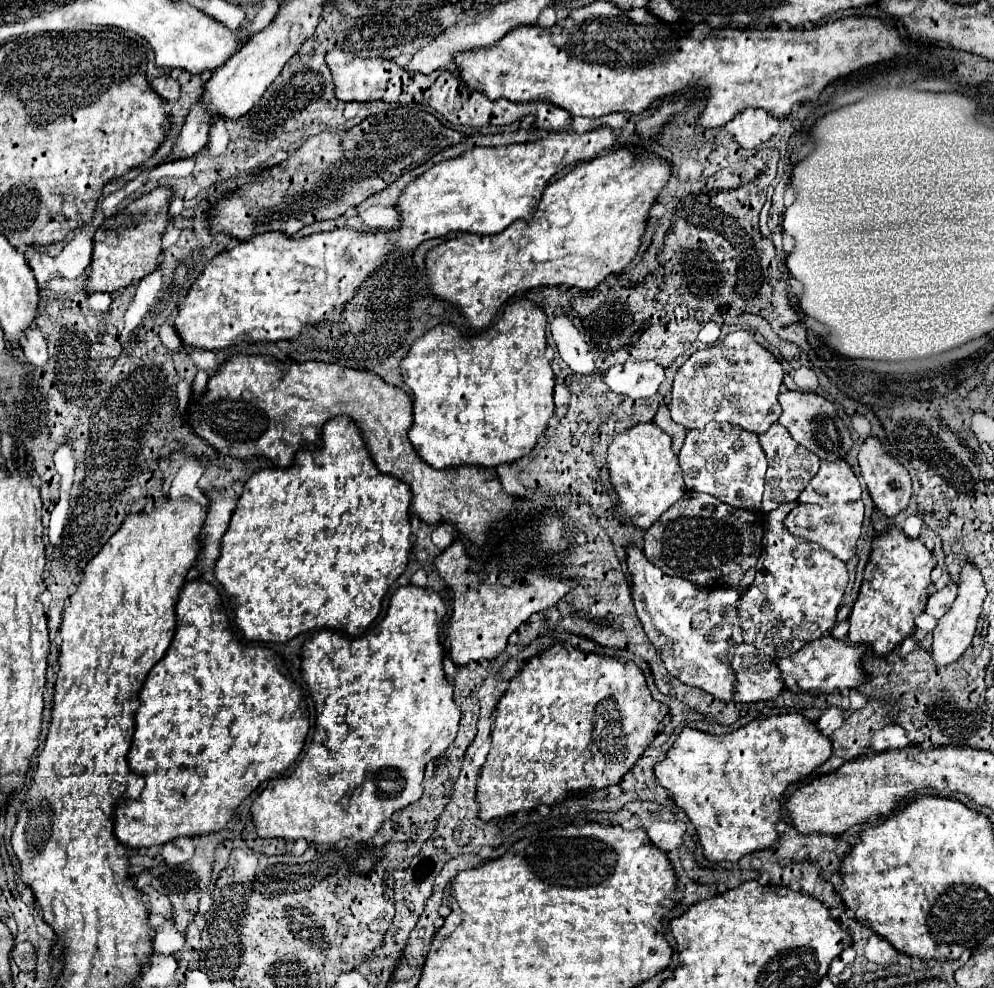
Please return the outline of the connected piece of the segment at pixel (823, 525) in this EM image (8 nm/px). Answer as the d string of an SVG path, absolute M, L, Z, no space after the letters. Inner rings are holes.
M851 502L841 508L823 508L819 504L797 504L785 518L785 528L801 536L809 542L817 542L831 554L835 554L839 560L851 560L855 556L857 540L861 536L861 524L863 524L863 502Z

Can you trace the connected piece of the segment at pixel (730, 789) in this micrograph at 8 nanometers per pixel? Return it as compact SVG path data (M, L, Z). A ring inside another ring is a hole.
M783 714L760 718L737 728L735 732L713 736L695 728L683 728L667 750L667 756L655 764L659 784L669 790L673 802L687 814L699 832L703 854L709 862L737 862L745 854L769 848L779 834L773 830L781 820L781 798L789 784L803 780L831 756L831 740L801 714Z

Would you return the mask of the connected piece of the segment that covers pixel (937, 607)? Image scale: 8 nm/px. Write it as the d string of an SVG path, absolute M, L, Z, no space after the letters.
M947 584L943 590L929 596L925 612L933 618L941 618L949 610L949 606L953 604L955 598L957 598L957 584Z

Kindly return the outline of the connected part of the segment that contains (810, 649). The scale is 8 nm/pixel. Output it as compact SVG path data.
M825 636L825 638L819 638L811 644L805 644L799 652L795 652L791 656L781 658L777 662L777 666L781 670L783 684L793 694L799 694L799 692L807 692L807 694L839 692L839 690L845 690L845 688L851 690L865 680L865 676L859 668L859 660L861 660L863 652L865 650L861 646L849 646L849 644L839 642L831 636Z

